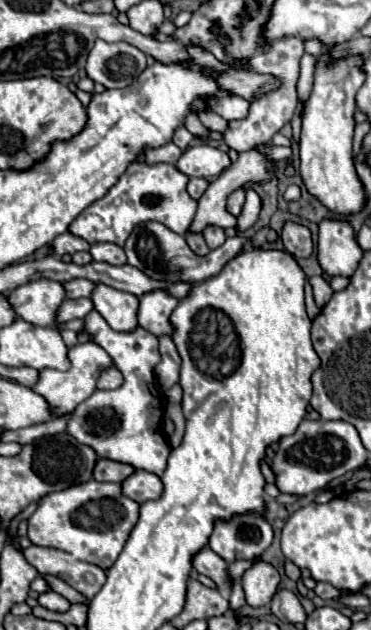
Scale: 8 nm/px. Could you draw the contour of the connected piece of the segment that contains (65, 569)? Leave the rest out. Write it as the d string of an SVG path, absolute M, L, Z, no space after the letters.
M31 545L23 549L23 555L29 565L33 565L41 575L55 575L69 583L73 589L83 593L87 599L103 587L105 571L93 563L79 561L71 553L55 547Z

